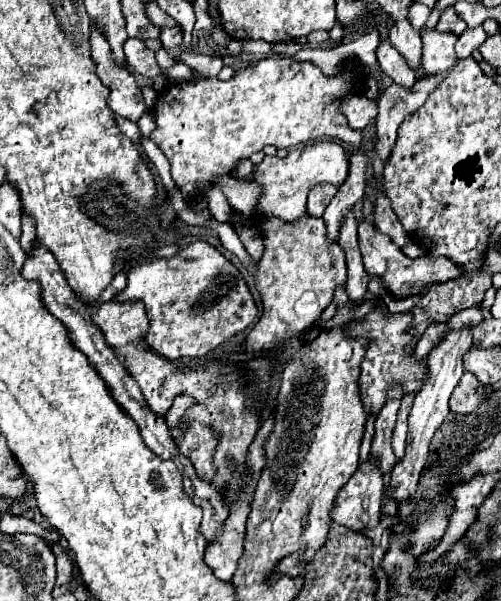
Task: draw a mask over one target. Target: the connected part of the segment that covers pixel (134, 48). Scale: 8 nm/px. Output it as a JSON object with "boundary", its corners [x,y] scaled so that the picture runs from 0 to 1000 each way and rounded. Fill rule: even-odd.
{"boundary":[[[257,63],[250,70],[250,97],[253,97],[253,106],[261,110],[265,120],[281,123],[281,126],[293,126],[309,136],[309,150],[321,150],[325,146],[325,136],[329,136],[329,126],[321,123],[321,113],[317,106],[309,103],[309,90],[305,83],[293,83],[285,67],[277,63]]]}

